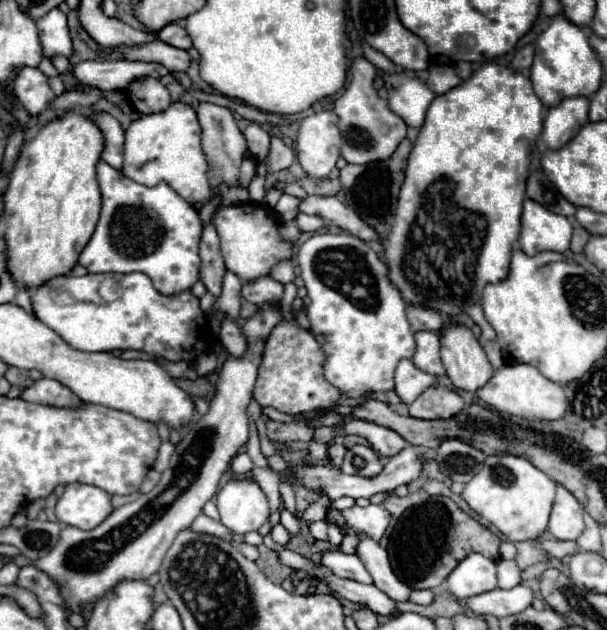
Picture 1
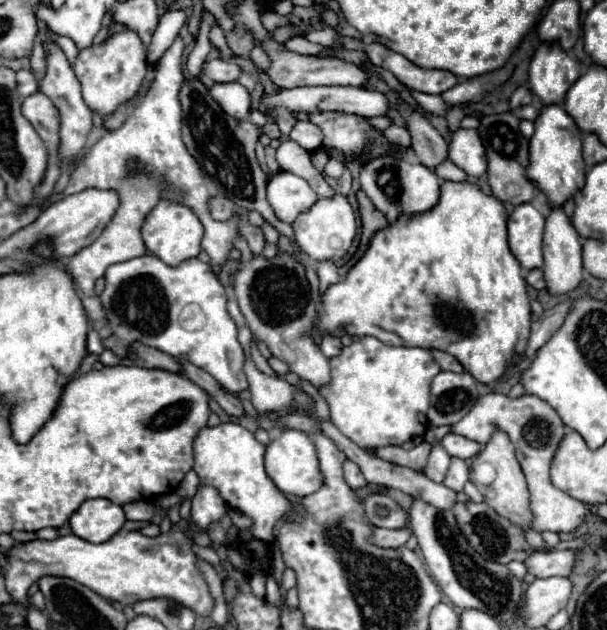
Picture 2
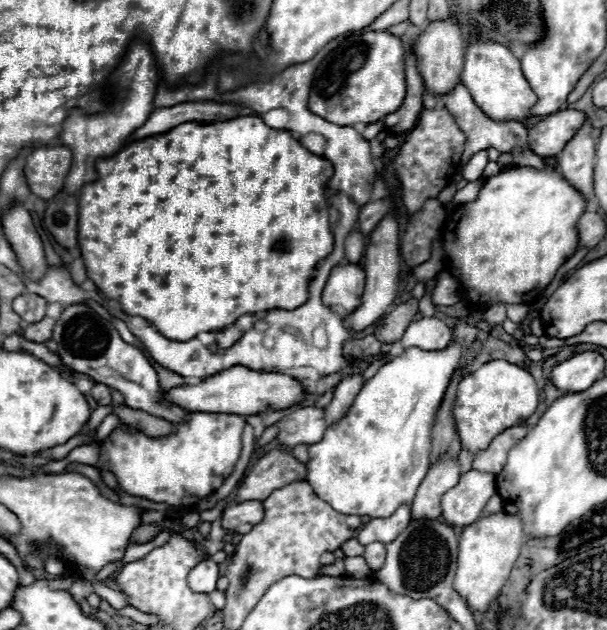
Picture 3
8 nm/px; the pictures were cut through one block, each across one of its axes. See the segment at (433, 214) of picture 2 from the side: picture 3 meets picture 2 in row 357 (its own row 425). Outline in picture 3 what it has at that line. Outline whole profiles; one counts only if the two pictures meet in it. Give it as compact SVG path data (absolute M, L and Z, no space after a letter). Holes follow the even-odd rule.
M492 360L482 364L476 372L464 376L458 384L454 400L454 426L462 448L476 454L486 450L490 442L506 428L520 426L538 406L538 388L534 378L520 366L506 360Z

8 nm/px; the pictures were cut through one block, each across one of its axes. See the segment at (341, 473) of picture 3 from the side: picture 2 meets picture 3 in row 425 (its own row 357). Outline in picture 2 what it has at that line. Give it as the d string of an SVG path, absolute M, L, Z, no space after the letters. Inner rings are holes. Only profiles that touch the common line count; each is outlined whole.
M366 336L358 338L350 346L344 346L338 356L330 360L332 380L318 392L326 398L330 406L332 424L360 448L380 448L380 446L402 446L404 442L424 436L428 430L428 406L430 406L430 382L440 372L438 362L426 348L406 348L406 346L386 346L380 340Z

